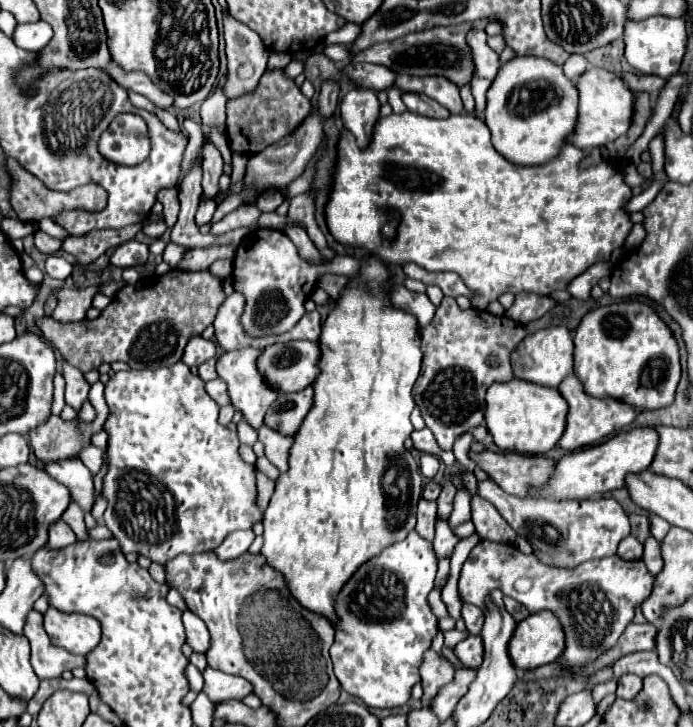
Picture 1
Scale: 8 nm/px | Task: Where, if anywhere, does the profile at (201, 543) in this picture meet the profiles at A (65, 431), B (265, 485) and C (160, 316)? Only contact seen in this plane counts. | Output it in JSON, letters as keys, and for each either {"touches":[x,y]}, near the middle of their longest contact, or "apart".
{"A":{"touches":[106,405]},"B":{"touches":[256,486]},"C":{"touches":[155,367]}}

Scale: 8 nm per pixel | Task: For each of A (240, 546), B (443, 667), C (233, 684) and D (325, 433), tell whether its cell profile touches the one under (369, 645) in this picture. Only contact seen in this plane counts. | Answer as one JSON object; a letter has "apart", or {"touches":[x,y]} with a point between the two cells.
{"A":"apart","B":{"touches":[421,664]},"C":"apart","D":{"touches":[358,569]}}

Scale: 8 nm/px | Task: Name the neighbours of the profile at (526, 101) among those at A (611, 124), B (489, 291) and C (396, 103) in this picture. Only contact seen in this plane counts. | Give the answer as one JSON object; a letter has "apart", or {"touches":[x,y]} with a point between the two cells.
{"A":{"touches":[577,112]},"B":{"touches":[511,161]},"C":"apart"}

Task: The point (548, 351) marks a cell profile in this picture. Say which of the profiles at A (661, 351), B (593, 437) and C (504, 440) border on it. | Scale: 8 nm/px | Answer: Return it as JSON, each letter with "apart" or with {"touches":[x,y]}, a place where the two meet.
{"A":{"touches":[573,351]},"B":{"touches":[564,378]},"C":{"touches":[534,382]}}

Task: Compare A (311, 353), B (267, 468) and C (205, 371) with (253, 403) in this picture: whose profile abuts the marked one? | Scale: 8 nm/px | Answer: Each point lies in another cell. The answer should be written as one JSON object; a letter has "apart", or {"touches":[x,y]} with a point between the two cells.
{"A":{"touches":[263,375]},"B":"apart","C":{"touches":[216,368]}}

